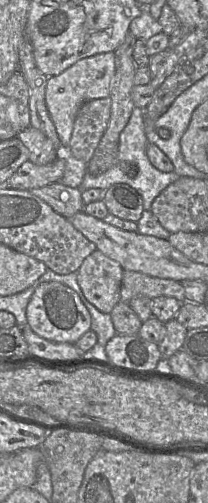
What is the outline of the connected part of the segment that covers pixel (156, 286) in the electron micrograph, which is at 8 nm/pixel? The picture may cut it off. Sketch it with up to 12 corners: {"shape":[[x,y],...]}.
{"shape":[[124,270],[120,300],[166,296],[183,302],[180,282]]}

